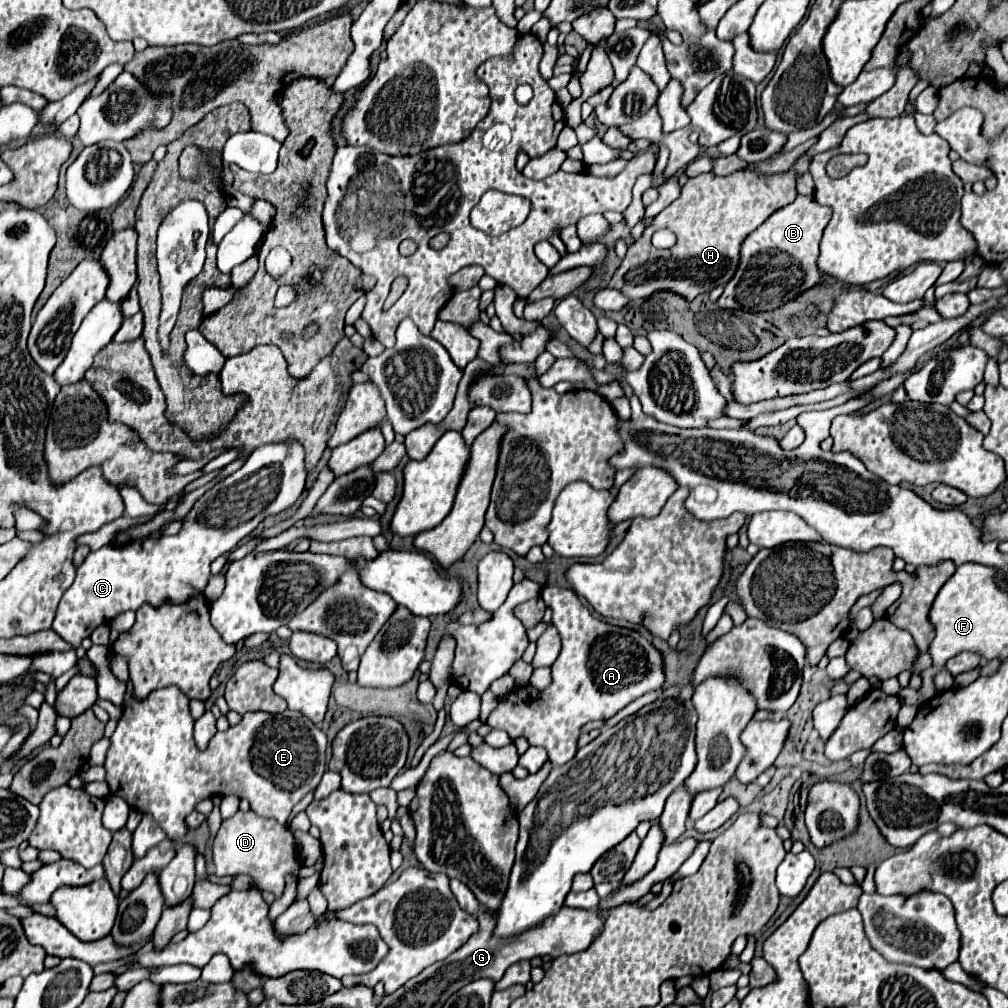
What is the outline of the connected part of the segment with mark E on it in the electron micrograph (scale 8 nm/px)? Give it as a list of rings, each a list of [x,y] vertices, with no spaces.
[[[177,686],[153,690],[147,698],[135,698],[127,690],[123,714],[107,750],[105,770],[111,794],[125,798],[131,808],[151,814],[175,840],[189,832],[185,818],[195,806],[205,798],[229,794],[229,786],[237,798],[247,792],[255,814],[287,822],[293,806],[319,784],[325,772],[325,746],[327,736],[317,724],[307,724],[303,714],[285,710],[283,714],[245,712],[239,724],[217,732],[209,746],[199,750],[193,740],[189,698]]]

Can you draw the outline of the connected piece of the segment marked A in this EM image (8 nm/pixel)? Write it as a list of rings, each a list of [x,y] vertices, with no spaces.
[[[547,586],[541,590],[541,598],[553,610],[551,624],[559,630],[559,636],[561,636],[561,654],[557,656],[557,660],[551,666],[553,682],[545,690],[535,690],[531,686],[515,688],[509,694],[509,702],[491,712],[487,724],[509,732],[511,740],[515,740],[517,736],[525,736],[531,746],[541,746],[547,750],[553,766],[561,766],[575,756],[577,738],[579,738],[579,730],[583,724],[587,724],[591,720],[611,718],[613,714],[617,714],[621,708],[625,708],[635,698],[639,698],[647,692],[653,692],[653,690],[663,690],[667,678],[665,678],[663,654],[653,646],[649,636],[641,634],[635,628],[607,624],[607,622],[595,618],[581,604],[581,600],[575,596],[575,592],[571,588]]]

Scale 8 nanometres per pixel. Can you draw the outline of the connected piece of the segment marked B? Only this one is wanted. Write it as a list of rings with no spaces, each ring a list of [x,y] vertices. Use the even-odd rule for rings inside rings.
[[[801,196],[775,210],[757,230],[753,230],[741,244],[741,258],[735,276],[727,282],[721,298],[717,300],[719,308],[761,312],[775,310],[789,298],[797,296],[801,290],[807,290],[821,282],[817,268],[819,240],[821,232],[829,222],[829,208],[815,202],[813,196]],[[791,258],[797,264],[791,268]]]

